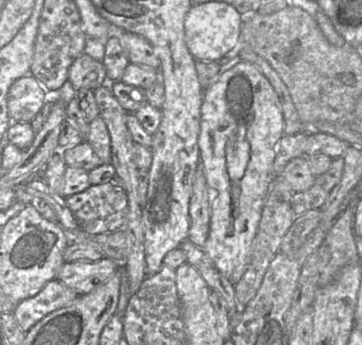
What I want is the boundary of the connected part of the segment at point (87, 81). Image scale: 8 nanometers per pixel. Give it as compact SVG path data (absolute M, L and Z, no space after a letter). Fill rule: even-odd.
M83 54L82 56L78 57L71 65L69 69L69 76L68 80L71 81L71 83L75 86L76 89L95 89L97 87L103 86L103 85L109 85L110 83L114 82L108 82L107 76L106 76L106 69L102 63L102 61L98 61L94 59L93 57Z

